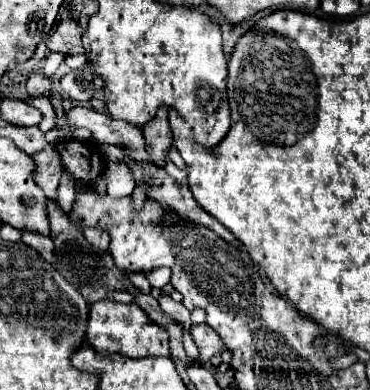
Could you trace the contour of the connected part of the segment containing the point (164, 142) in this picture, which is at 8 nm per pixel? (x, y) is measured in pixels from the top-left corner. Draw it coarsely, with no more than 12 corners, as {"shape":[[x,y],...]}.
{"shape":[[166,105],[150,125],[142,125],[146,151],[154,165],[164,167],[172,147]]}

